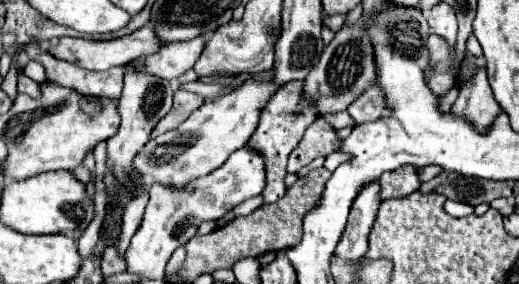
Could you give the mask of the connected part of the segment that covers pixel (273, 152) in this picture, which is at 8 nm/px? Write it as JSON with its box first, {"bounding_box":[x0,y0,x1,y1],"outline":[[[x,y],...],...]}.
{"bounding_box":[249,81,315,203],"outline":[[[291,81],[275,95],[273,99],[267,103],[267,107],[261,111],[261,123],[257,127],[257,131],[253,133],[251,141],[249,141],[249,147],[257,149],[263,157],[265,157],[265,163],[267,163],[267,187],[265,191],[261,193],[265,197],[267,203],[273,203],[273,201],[279,201],[283,195],[285,195],[285,183],[283,183],[283,177],[285,177],[285,169],[287,169],[287,157],[289,153],[299,145],[305,129],[315,121],[315,109],[313,107],[307,107],[303,113],[295,115],[293,109],[299,105],[303,93],[302,81]]]}

